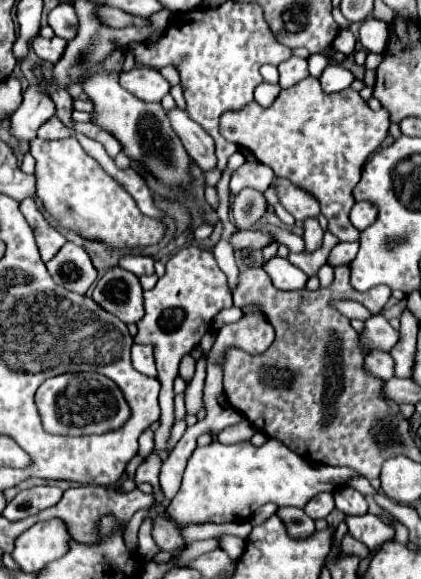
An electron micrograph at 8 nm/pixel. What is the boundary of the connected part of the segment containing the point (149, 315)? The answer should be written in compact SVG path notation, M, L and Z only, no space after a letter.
M187 246L169 258L165 264L167 272L155 288L143 292L145 314L137 322L135 344L151 344L157 362L157 380L161 382L159 406L161 406L161 426L155 432L155 450L165 450L171 426L173 426L173 380L179 372L179 362L193 346L199 344L201 336L209 332L209 324L215 314L223 308L233 306L231 290L225 274L219 270L213 252L201 250L197 246Z

